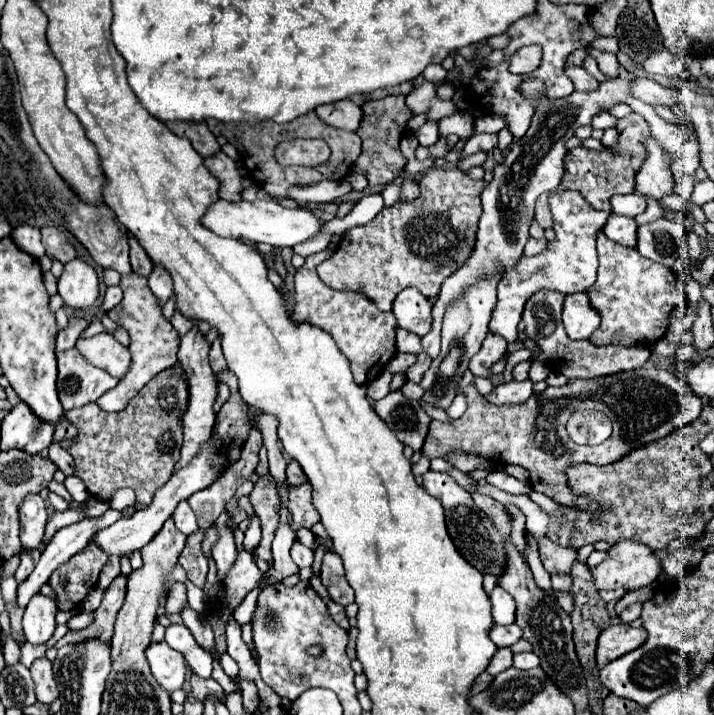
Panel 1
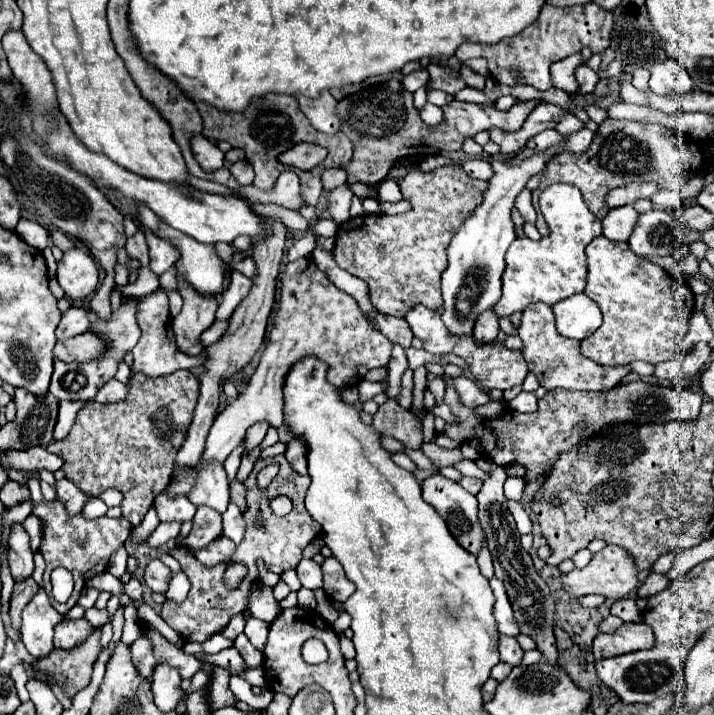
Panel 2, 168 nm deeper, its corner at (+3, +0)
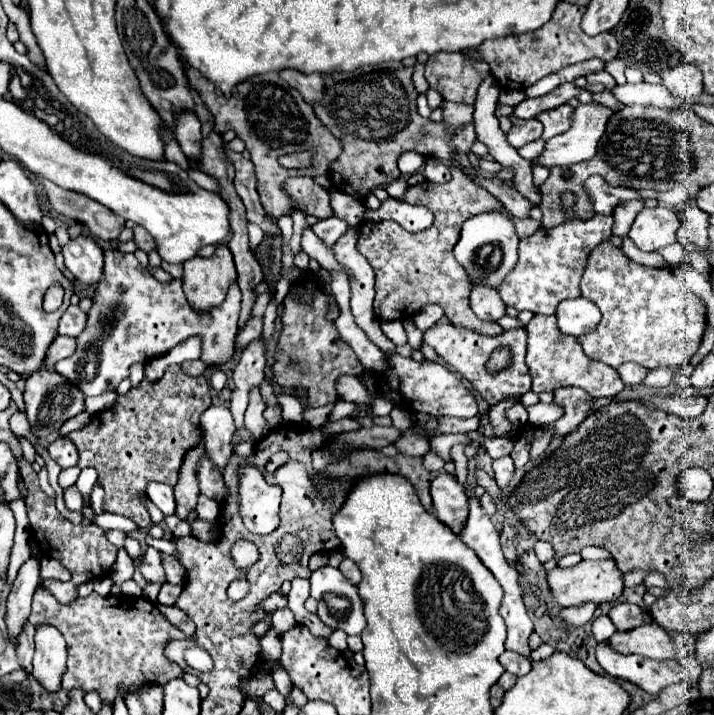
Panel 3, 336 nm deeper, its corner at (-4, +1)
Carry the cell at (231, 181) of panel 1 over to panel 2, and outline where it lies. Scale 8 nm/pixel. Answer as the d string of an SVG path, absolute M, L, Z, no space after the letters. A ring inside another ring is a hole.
M193 135L191 137L191 151L195 161L205 169L205 171L215 171L219 167L223 167L225 155L203 135Z

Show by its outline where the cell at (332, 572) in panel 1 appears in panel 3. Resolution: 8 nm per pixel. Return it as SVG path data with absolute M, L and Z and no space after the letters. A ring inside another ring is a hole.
M344 558L342 560L342 564L338 566L340 568L340 572L352 582L352 584L360 584L360 570L358 570L358 566L352 562L352 560L348 560L348 558Z

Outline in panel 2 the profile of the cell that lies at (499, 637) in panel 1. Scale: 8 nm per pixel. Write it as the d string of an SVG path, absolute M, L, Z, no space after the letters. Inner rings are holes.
M501 635L499 637L499 655L501 655L503 663L509 663L511 667L517 667L521 663L521 659L523 659L523 649L519 647L515 637Z

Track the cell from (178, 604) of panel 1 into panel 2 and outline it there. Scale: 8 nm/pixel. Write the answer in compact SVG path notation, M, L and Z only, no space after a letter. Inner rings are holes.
M151 559L145 567L145 585L151 589L151 591L157 591L157 593L165 593L167 587L169 587L169 567L165 567L159 559Z

